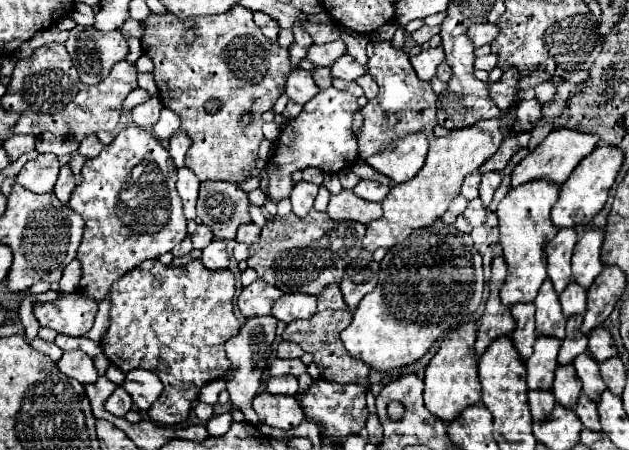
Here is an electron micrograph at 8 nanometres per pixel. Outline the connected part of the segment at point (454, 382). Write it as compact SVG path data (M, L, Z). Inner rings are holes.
M469 321L459 329L451 331L443 341L437 355L429 361L425 369L425 407L443 421L453 421L465 407L481 401L481 383L477 375L477 357L475 357L475 337L477 323Z

